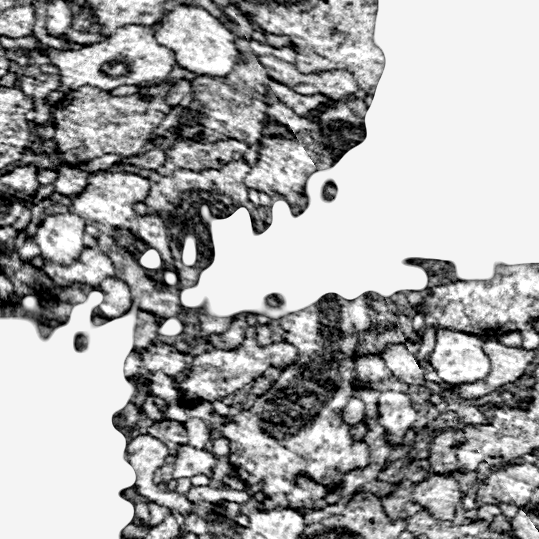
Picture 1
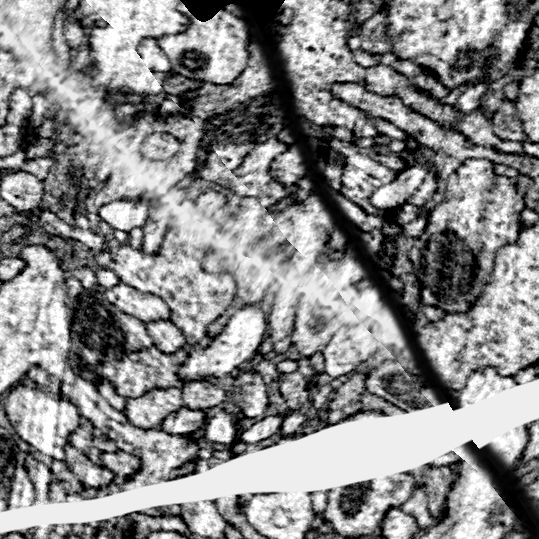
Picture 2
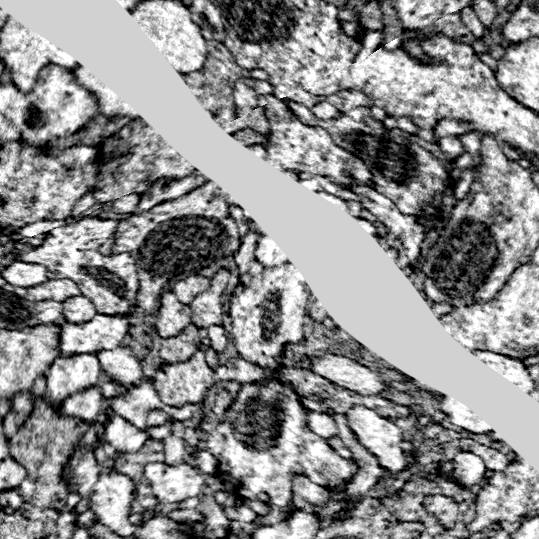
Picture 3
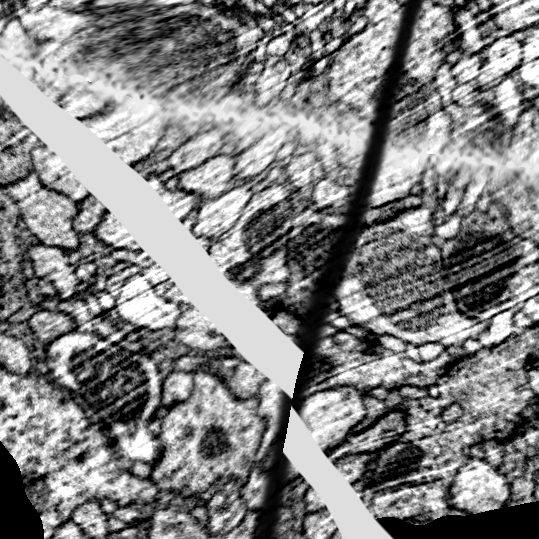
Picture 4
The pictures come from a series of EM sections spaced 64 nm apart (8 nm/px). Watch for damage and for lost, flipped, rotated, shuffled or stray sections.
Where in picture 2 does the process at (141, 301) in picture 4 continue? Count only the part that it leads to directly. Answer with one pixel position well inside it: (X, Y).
(108, 278)

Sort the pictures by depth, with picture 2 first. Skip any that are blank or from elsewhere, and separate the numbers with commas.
2, 3, 1, 4

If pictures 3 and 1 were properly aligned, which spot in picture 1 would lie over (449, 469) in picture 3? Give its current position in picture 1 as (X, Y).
(451, 454)

